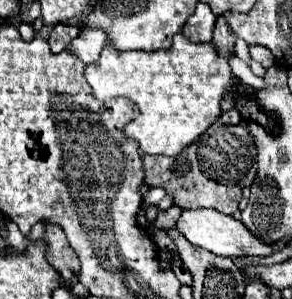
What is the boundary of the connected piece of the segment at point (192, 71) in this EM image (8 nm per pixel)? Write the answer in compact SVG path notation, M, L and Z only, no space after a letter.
M177 33L173 37L173 45L163 51L117 51L111 43L107 43L99 55L97 63L85 67L85 79L93 87L93 95L97 99L111 99L117 95L129 97L139 107L139 117L133 119L125 133L127 137L139 143L139 149L147 155L169 155L175 157L189 143L193 143L203 131L207 131L217 117L221 115L221 99L231 87L231 67L223 55L215 49L213 43L193 43L185 35Z

